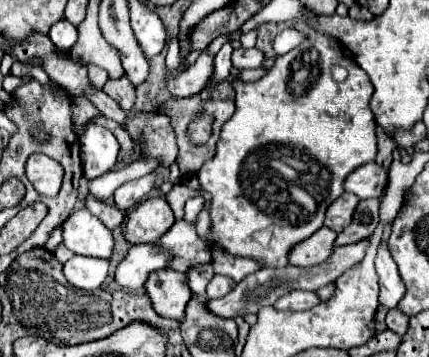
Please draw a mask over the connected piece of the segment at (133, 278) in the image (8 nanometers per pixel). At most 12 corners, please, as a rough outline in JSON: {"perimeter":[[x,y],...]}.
{"perimeter":[[133,245],[115,281],[137,291],[171,257],[155,245]]}

